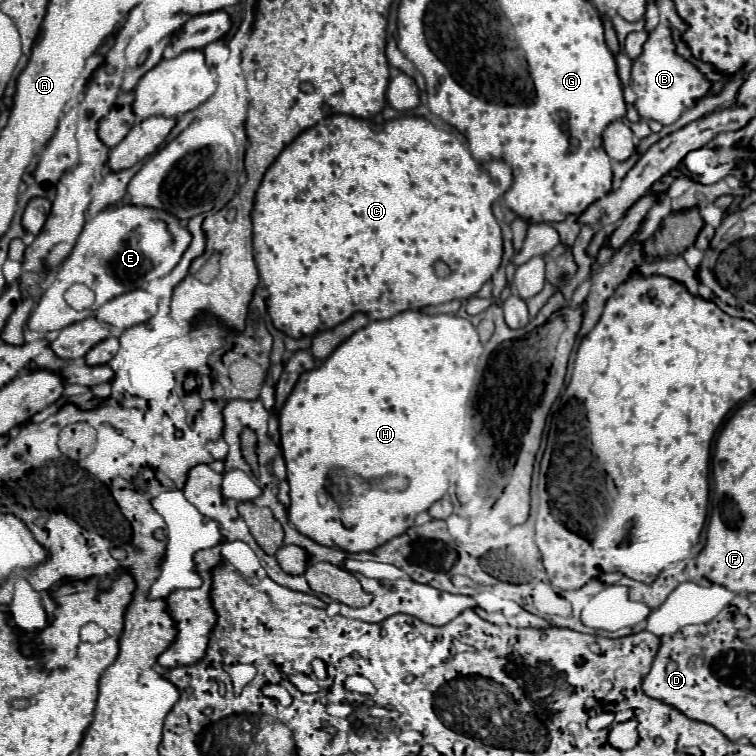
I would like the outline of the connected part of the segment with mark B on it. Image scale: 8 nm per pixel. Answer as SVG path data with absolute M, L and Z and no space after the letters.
M658 24L646 44L644 52L633 61L630 87L636 94L636 110L642 120L656 120L662 126L668 126L680 118L680 114L692 108L702 96L706 96L710 82L686 60L676 56L674 44L670 38L670 28Z

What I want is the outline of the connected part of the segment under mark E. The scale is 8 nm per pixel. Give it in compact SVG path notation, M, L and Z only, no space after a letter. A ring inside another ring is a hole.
M120 202L104 208L98 216L86 222L82 234L78 236L76 246L72 248L68 258L60 264L56 278L46 288L36 310L28 318L28 328L46 334L50 330L62 330L78 320L84 320L86 316L90 316L88 312L98 310L104 302L120 294L132 292L140 288L144 282L166 276L180 262L190 242L192 242L190 230L184 228L180 220L168 212L148 206L136 206L130 202ZM76 282L82 282L92 292L96 292L96 302L92 304L90 310L82 314L70 308L62 298L62 294Z

